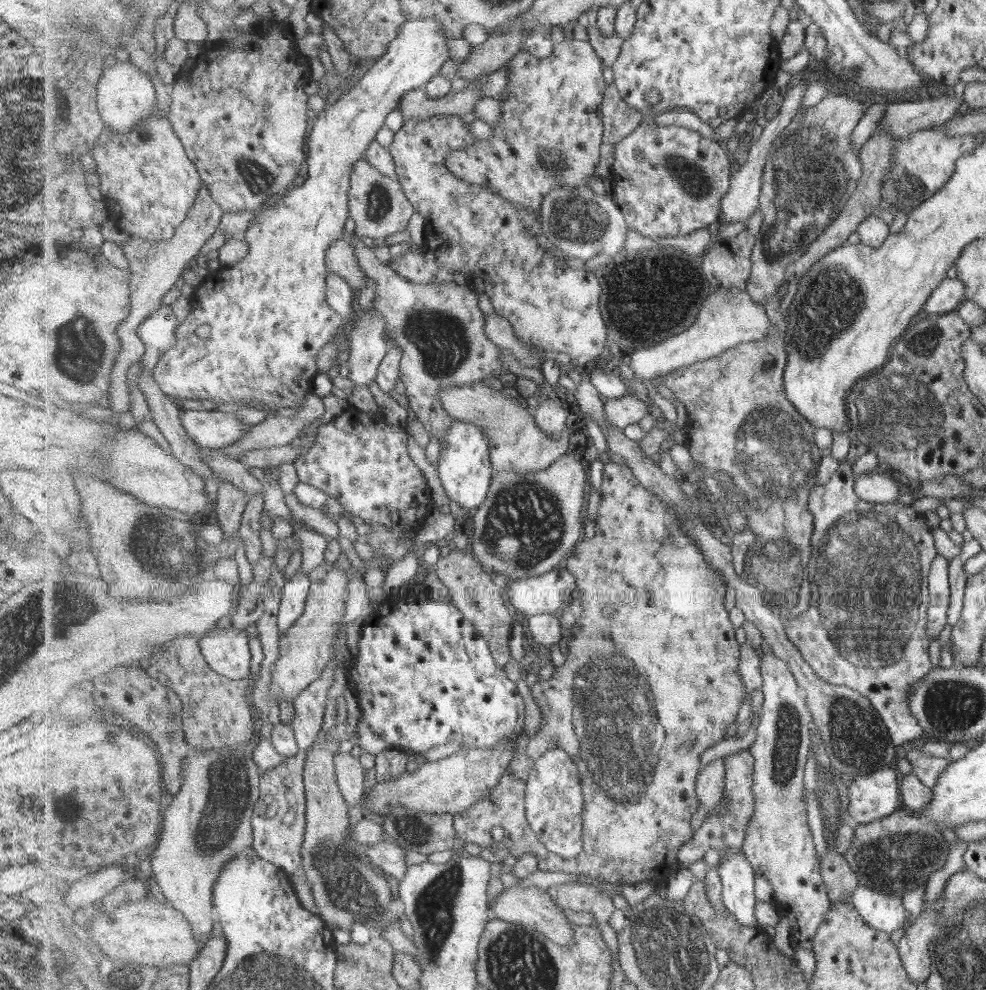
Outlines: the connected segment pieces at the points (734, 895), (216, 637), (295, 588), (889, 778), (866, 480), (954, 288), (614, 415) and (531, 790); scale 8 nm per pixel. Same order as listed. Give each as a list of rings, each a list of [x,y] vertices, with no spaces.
[[[740,848],[728,850],[724,859],[718,867],[718,874],[725,907],[743,924],[758,926],[755,921],[755,878],[759,872]]]
[[[215,628],[200,639],[209,666],[223,678],[237,681],[251,674],[251,650],[245,629]]]
[[[302,567],[286,583],[283,583],[278,616],[278,626],[283,633],[293,628],[304,613],[311,586],[309,572],[303,572]]]
[[[893,767],[850,779],[852,823],[869,824],[892,814],[899,796],[898,780]]]
[[[883,468],[879,471],[860,476],[853,486],[861,499],[869,502],[895,503],[899,488],[898,476]]]
[[[945,278],[939,282],[938,288],[927,297],[926,304],[922,306],[927,314],[941,315],[949,311],[955,311],[957,306],[963,300],[965,294],[965,286],[961,280],[957,278],[950,280]]]
[[[625,395],[621,398],[608,399],[605,403],[607,421],[619,429],[626,430],[631,423],[637,423],[654,410],[649,399],[641,400],[635,395]]]
[[[552,748],[540,757],[530,772],[526,786],[526,818],[538,839],[549,852],[572,863],[583,852],[584,788],[579,782],[577,764],[561,748]]]

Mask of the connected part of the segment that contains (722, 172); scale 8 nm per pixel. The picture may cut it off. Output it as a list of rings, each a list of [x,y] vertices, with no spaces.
[[[646,118],[633,133],[614,146],[614,163],[611,166],[612,180],[616,186],[616,204],[623,210],[631,231],[648,239],[683,237],[701,228],[712,228],[720,222],[722,201],[730,192],[732,160],[723,142],[704,138],[697,131],[675,125],[655,124]]]

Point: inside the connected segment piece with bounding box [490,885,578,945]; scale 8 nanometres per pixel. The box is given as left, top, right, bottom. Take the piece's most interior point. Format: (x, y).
(531, 905)

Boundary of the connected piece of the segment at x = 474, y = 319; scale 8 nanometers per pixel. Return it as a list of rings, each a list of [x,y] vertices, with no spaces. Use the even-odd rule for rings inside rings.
[[[343,229],[343,235],[343,241],[357,256],[357,266],[376,284],[372,306],[385,319],[385,336],[394,338],[403,350],[400,379],[406,388],[409,406],[428,434],[439,437],[441,448],[445,448],[456,419],[443,406],[439,393],[459,385],[486,382],[508,372],[499,360],[499,348],[486,332],[487,318],[479,308],[477,294],[455,284],[415,284],[389,264],[380,263],[374,255],[375,248],[365,247],[355,233],[348,234]]]

